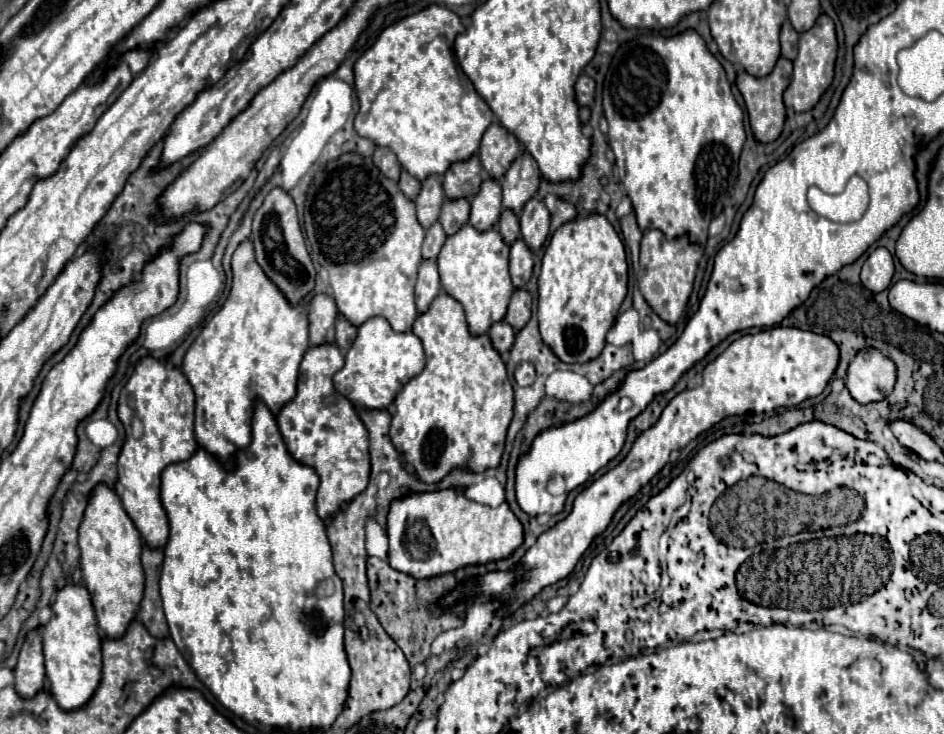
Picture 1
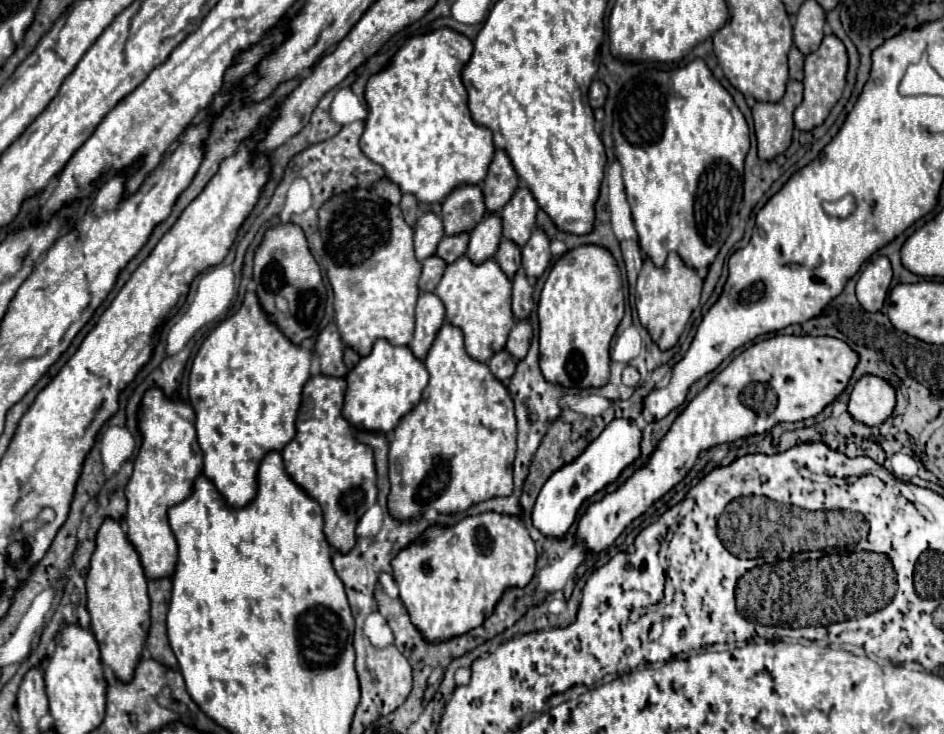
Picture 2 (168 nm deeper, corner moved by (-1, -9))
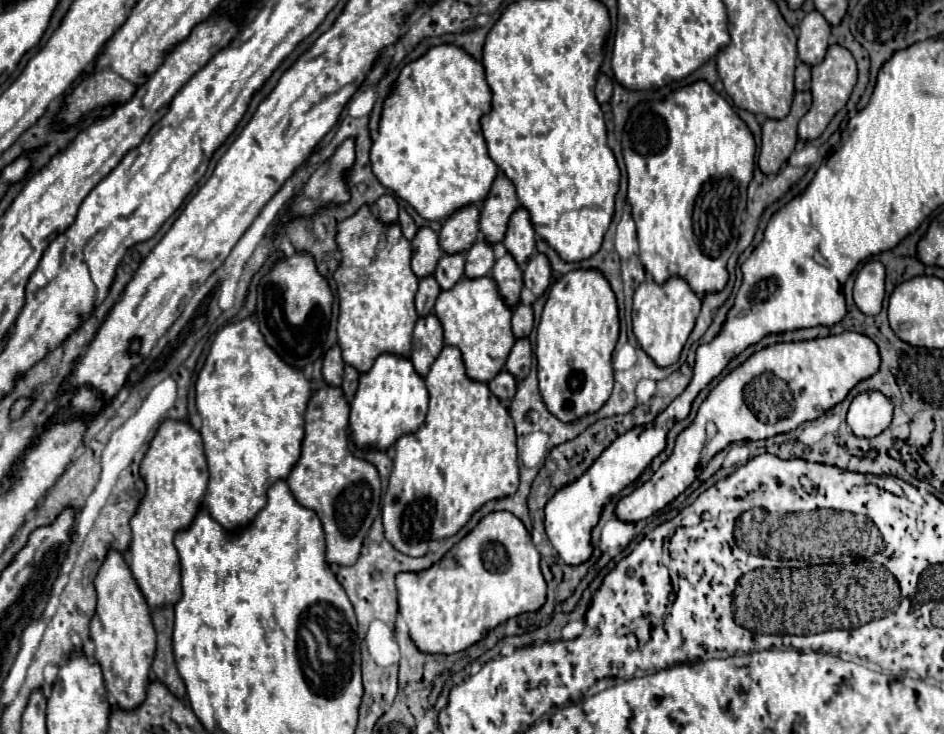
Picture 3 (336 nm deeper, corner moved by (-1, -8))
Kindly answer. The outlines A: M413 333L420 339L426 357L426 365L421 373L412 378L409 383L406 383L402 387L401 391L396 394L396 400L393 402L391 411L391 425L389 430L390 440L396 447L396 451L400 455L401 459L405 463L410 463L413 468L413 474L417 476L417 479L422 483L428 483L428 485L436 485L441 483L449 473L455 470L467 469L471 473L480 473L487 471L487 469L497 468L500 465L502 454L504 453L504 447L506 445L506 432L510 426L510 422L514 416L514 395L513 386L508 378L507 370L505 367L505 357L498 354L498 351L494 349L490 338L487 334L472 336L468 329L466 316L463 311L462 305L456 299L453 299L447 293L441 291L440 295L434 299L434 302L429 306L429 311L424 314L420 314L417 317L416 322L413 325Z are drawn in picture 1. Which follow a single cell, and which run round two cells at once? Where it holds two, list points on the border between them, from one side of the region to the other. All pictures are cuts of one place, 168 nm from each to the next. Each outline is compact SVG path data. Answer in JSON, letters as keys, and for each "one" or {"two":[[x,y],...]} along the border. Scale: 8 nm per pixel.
{"A":"one"}

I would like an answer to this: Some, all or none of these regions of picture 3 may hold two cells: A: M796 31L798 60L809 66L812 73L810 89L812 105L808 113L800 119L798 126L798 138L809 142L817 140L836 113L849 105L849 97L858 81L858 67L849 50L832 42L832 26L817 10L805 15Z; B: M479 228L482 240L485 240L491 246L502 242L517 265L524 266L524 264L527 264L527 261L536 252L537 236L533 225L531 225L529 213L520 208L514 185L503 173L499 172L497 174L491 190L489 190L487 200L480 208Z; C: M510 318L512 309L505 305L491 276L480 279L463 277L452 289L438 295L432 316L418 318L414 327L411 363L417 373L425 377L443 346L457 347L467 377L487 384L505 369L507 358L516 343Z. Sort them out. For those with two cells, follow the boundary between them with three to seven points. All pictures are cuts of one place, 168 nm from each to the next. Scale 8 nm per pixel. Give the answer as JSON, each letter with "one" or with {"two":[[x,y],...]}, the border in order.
{"A":{"two":[[832,42],[826,49],[820,62],[811,68]]},"B":{"two":[[519,207],[509,218],[502,242]]},"C":{"two":[[435,314],[442,329],[445,345]]}}

